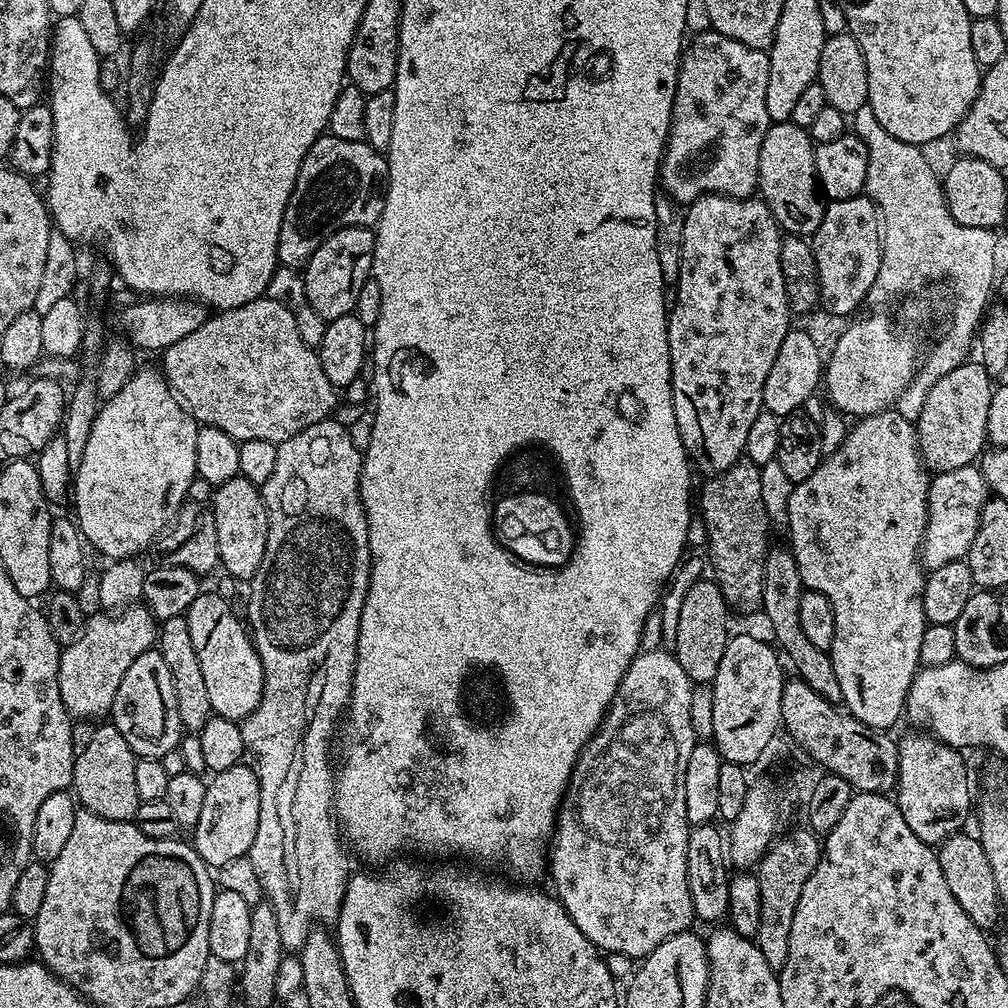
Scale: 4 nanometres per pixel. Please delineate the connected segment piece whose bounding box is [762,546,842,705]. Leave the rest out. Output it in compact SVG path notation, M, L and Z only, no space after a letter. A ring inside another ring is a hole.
M769 547L762 574L762 616L768 619L768 624L772 627L772 636L780 643L779 651L784 656L788 655L788 660L796 671L793 673L798 679L806 682L810 690L822 694L826 702L839 705L842 701L842 686L838 686L838 674L834 674L832 657L808 641L805 632L802 631L802 622L798 619L798 602L802 602L804 591L806 589L802 582L802 574L798 574L798 562L791 547Z

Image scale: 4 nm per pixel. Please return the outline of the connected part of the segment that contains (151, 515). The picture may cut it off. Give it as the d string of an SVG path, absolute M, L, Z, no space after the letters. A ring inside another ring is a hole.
M141 367L132 373L132 377L118 390L118 394L113 396L99 407L99 411L94 418L94 426L90 430L90 438L86 442L86 451L82 454L82 466L74 473L74 491L71 493L71 503L76 503L74 519L80 526L80 535L84 537L89 545L92 544L101 552L108 556L109 561L120 559L130 559L139 557L142 553L155 545L158 537L167 529L168 525L176 519L176 512L189 499L188 491L192 488L192 480L197 479L196 475L196 447L198 446L198 425L187 411L182 407L177 395L168 386L168 381L164 379L159 371L152 368Z

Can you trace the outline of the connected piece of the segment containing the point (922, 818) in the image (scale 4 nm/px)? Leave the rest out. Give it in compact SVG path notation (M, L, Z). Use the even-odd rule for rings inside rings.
M920 730L909 731L909 736L899 737L898 740L898 774L896 775L896 787L894 799L896 805L902 810L902 818L906 818L906 826L922 838L922 842L938 846L955 832L965 827L964 819L969 819L974 808L974 792L968 789L968 768L959 751L951 748L949 744L943 744L931 734L925 734Z

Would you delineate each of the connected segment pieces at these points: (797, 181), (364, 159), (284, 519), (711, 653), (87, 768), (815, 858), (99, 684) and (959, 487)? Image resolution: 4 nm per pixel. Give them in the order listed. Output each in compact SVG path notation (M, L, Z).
M791 122L769 123L766 138L762 138L762 150L758 154L758 174L760 175L758 192L766 207L774 214L776 223L785 233L794 236L811 237L812 233L820 229L820 223L824 217L825 205L820 204L822 196L816 182L815 153L816 150L811 136L808 135L808 129L800 128Z
M330 134L320 136L314 142L311 152L306 154L298 170L298 178L282 218L278 234L276 259L285 269L300 270L318 250L327 236L333 236L343 228L366 228L380 223L384 209L384 196L388 192L388 161L385 153L376 152L364 140L346 142L346 138L334 138Z
M335 422L315 424L288 441L278 445L278 463L274 466L274 474L270 474L270 482L262 485L264 504L268 508L268 541L266 554L262 554L262 566L258 566L256 575L250 581L252 593L248 596L248 616L246 624L250 629L256 654L262 662L264 671L264 689L262 702L240 724L245 749L256 755L254 761L260 778L260 817L258 818L258 834L254 838L254 846L247 856L254 866L254 871L261 883L261 890L267 903L271 904L274 914L278 918L278 934L282 934L282 946L285 950L298 950L306 942L308 931L317 922L334 922L340 913L340 903L348 885L350 869L348 869L348 856L345 845L338 835L338 824L334 819L334 764L328 761L328 747L333 747L332 731L337 731L338 721L348 707L348 700L352 696L352 679L356 669L356 647L358 646L358 630L362 618L362 606L366 602L368 583L372 559L368 545L368 523L366 510L360 497L360 466L362 452L352 441L353 434L347 427Z
M697 579L696 584L686 590L686 598L682 598L682 610L678 610L678 638L674 645L674 655L678 666L686 670L693 685L711 685L718 674L722 654L726 651L730 631L728 631L730 609L720 592L715 579Z
M104 722L96 726L87 749L78 754L72 764L72 788L79 807L107 820L131 821L141 802L134 783L137 759L126 743L126 738L118 734L112 723Z
M807 826L786 832L777 835L758 865L762 910L754 939L766 957L768 965L777 970L783 968L784 960L788 957L790 926L794 926L794 910L798 910L798 898L802 898L802 886L806 886L810 874L814 874L818 866L822 847L821 837Z
M143 606L128 607L119 614L101 615L89 615L84 633L60 653L58 694L62 694L62 706L66 706L69 716L77 721L107 717L126 670L130 670L138 654L153 651L158 640L158 622Z
M967 464L958 470L949 472L937 472L928 481L928 521L924 537L920 543L919 561L925 569L931 570L938 566L946 566L946 562L965 559L974 542L974 534L980 529L980 515L984 509L984 503L990 498L990 489L984 481L984 476L979 467Z

